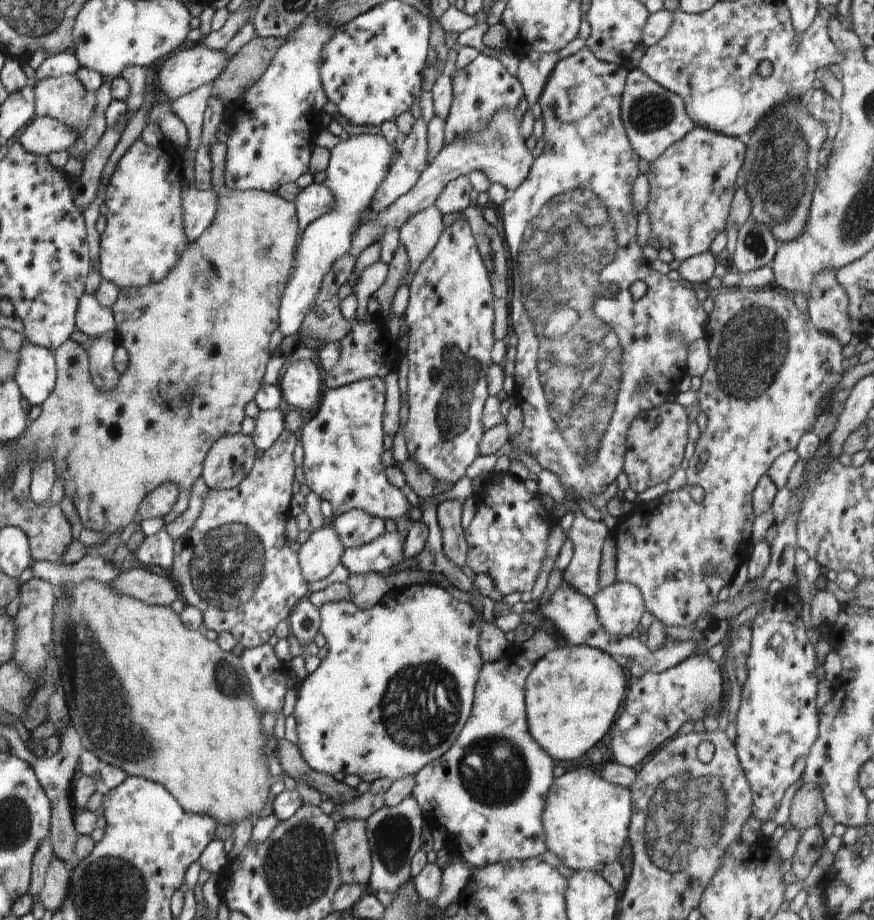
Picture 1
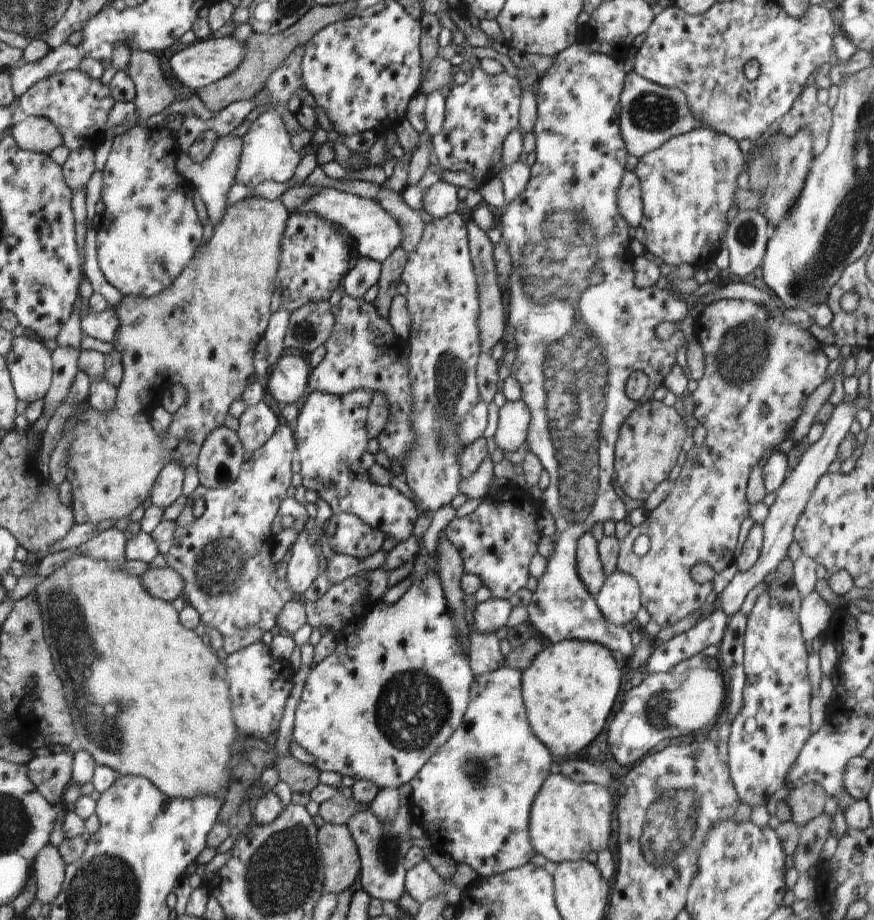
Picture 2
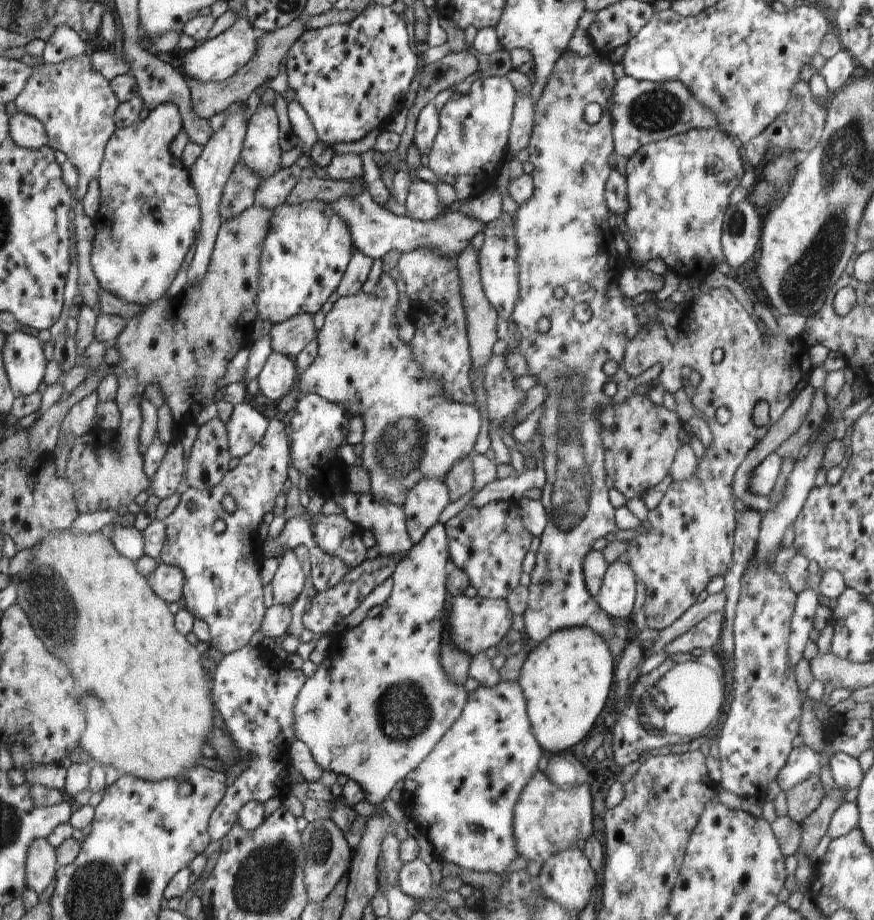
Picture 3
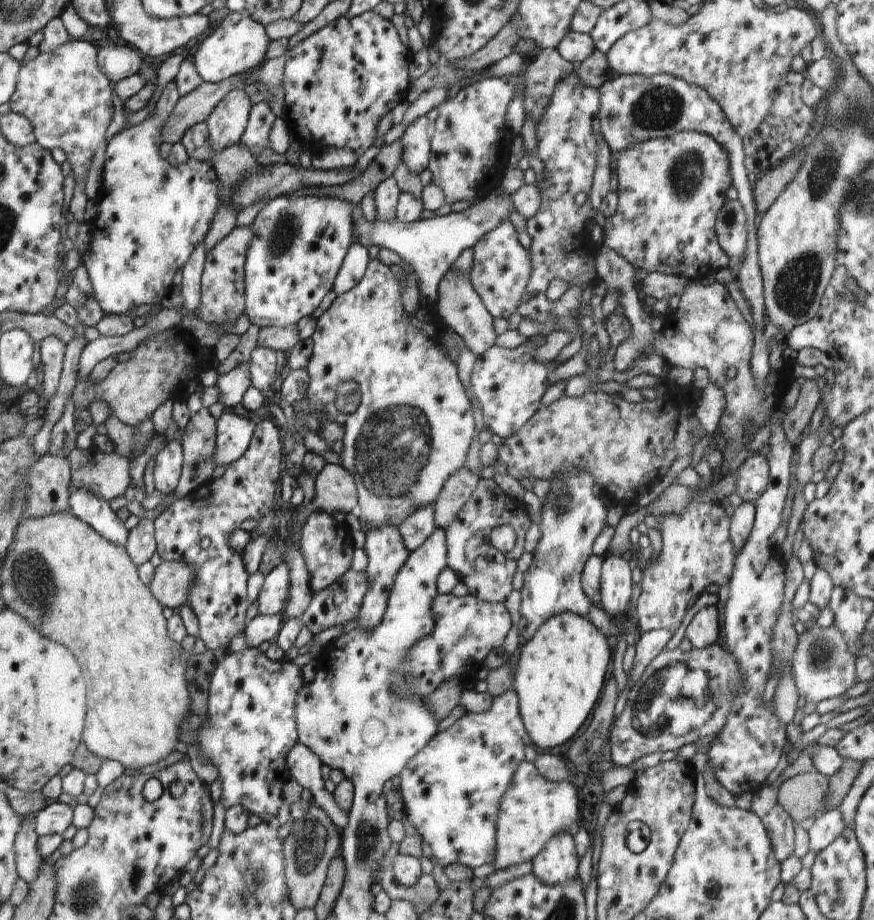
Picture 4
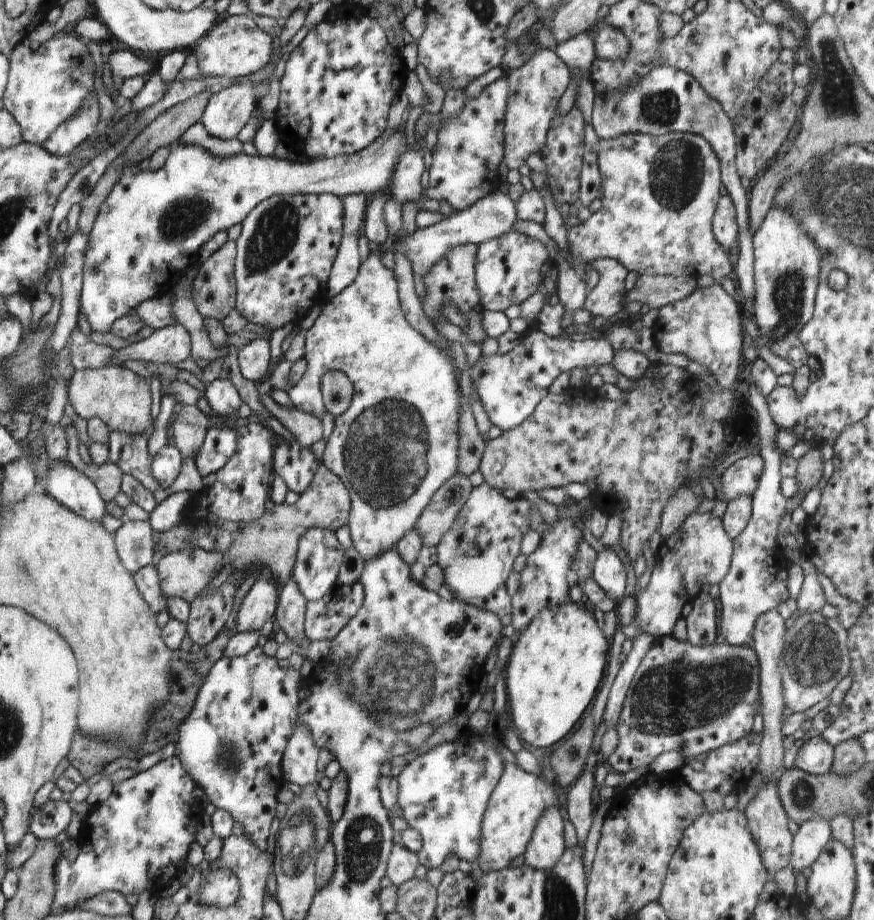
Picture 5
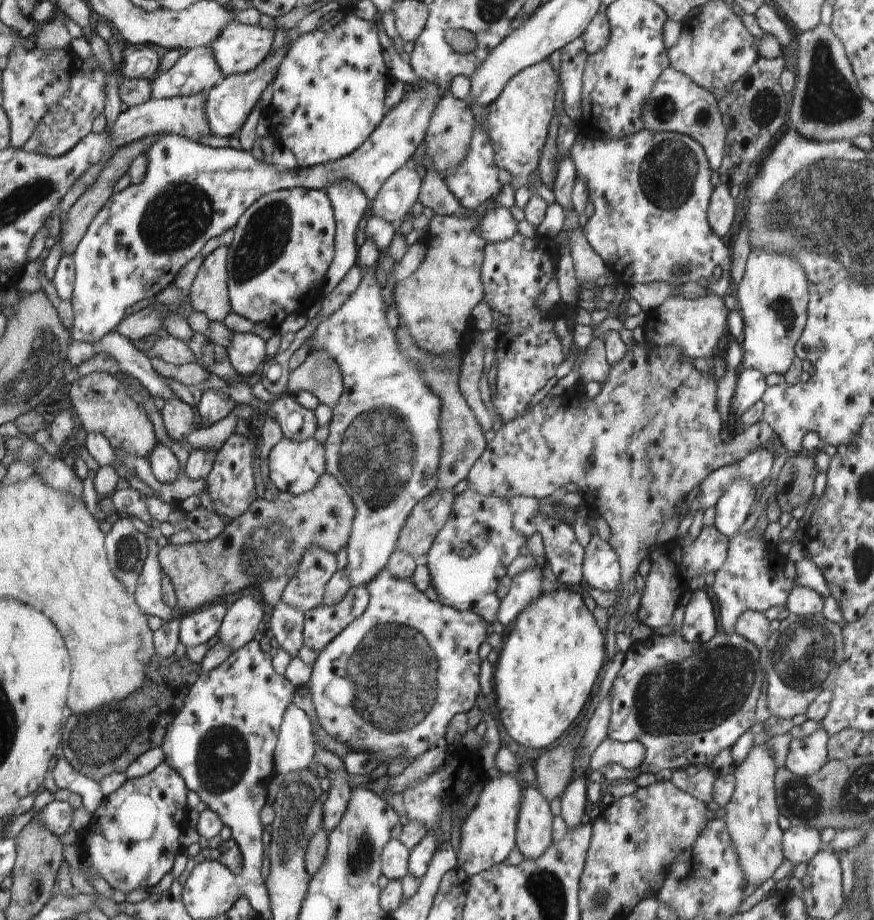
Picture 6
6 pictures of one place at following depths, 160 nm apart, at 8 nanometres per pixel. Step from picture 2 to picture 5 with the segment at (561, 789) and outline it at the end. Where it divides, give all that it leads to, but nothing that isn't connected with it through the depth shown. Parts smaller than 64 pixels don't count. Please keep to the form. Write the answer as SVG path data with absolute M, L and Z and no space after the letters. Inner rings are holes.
M505 746L497 750L503 760L503 773L498 784L490 795L483 823L481 824L481 849L478 857L478 866L482 872L502 870L508 867L509 862L524 854L529 844L538 817L545 813L549 806L558 804L559 793L554 783L544 782L540 775L533 775L522 770L515 763L515 756Z

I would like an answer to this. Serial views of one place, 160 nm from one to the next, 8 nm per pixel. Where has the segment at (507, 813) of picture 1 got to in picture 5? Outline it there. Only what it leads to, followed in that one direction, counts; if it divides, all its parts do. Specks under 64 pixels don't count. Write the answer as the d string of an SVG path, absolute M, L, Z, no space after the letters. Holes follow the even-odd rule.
M508 709L497 715L489 715L482 735L478 735L464 727L462 734L451 742L443 743L430 752L410 761L397 776L399 784L398 806L402 808L402 816L408 826L417 830L422 837L421 849L417 852L419 864L427 869L438 868L446 856L456 854L459 860L474 862L478 860L481 849L481 824L485 810L503 773L503 760L498 749L504 747L504 730L512 727Z

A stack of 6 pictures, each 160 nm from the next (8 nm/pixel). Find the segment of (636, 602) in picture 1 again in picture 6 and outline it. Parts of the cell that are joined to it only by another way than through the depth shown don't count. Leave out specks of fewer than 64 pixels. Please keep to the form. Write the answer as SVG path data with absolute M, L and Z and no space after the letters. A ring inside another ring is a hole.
M597 532L592 533L584 552L581 568L584 584L592 589L619 590L621 568L616 551L611 544L602 540Z

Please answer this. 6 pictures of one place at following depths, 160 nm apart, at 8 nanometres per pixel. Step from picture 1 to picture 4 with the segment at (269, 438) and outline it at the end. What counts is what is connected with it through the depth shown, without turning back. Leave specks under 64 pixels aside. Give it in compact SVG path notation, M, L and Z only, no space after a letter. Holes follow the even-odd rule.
M225 409L216 421L214 462L227 467L246 452L250 444L255 423L238 416L233 410Z

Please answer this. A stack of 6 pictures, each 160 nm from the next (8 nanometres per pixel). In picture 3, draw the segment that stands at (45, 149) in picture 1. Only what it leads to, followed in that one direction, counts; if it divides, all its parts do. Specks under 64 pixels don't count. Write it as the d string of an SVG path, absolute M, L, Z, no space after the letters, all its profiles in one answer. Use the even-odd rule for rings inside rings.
M17 112L9 119L9 132L17 146L40 150L49 146L49 134L40 119Z

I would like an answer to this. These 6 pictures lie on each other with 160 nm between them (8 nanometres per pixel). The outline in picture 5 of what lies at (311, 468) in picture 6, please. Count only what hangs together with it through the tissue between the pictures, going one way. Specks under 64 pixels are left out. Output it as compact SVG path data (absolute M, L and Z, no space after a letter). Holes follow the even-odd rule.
M284 441L276 444L273 454L273 475L278 475L286 483L288 490L293 490L296 494L301 495L312 482L320 461L310 448L302 446L296 441Z

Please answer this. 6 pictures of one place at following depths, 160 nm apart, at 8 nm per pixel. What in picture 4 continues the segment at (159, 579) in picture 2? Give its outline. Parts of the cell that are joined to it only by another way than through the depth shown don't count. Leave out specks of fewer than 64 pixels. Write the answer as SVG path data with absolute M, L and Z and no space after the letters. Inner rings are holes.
M162 561L149 584L162 607L179 610L187 602L195 568L182 561Z

